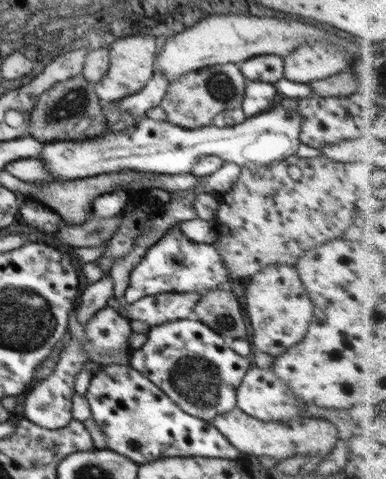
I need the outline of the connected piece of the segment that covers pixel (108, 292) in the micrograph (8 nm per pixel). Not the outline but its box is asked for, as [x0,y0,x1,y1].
[77,276,114,326]

